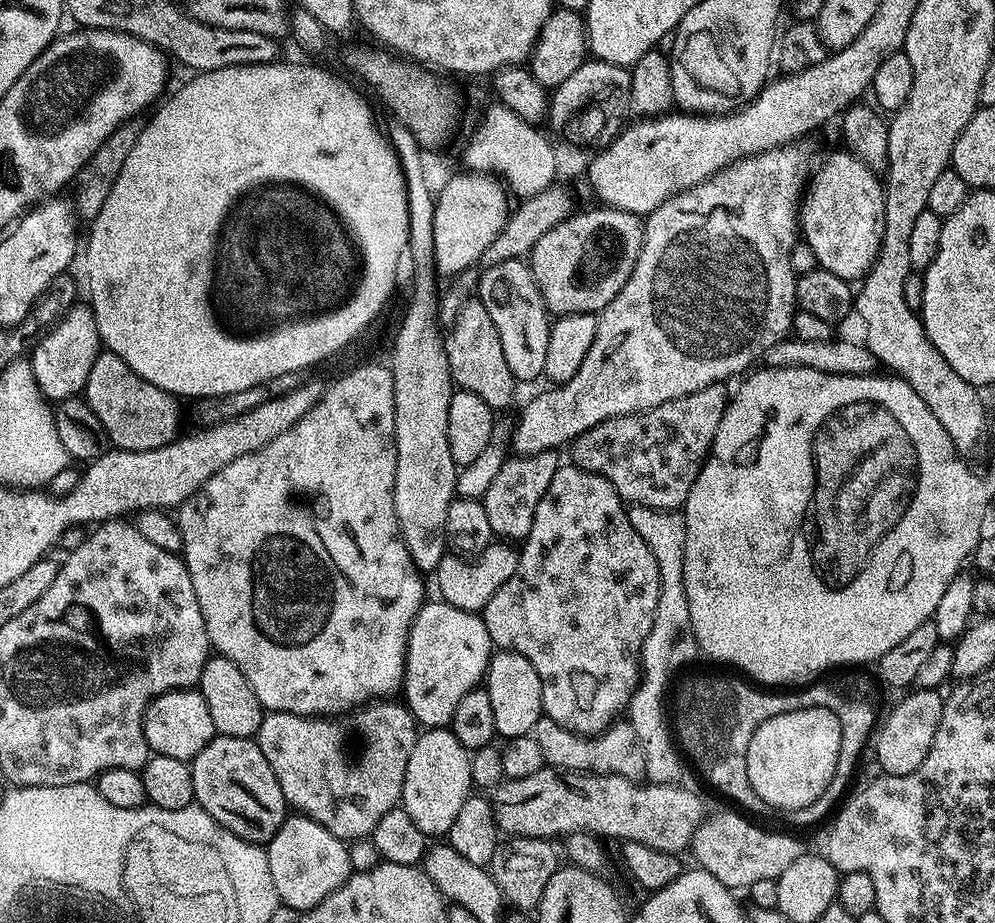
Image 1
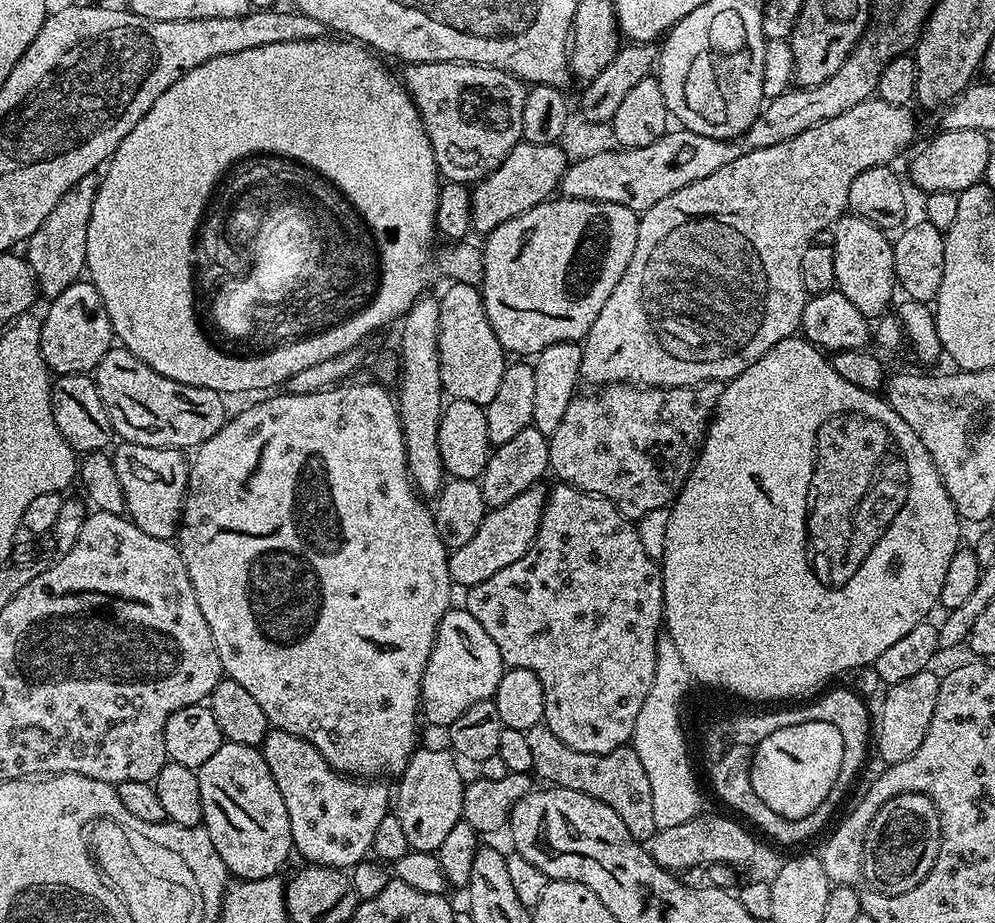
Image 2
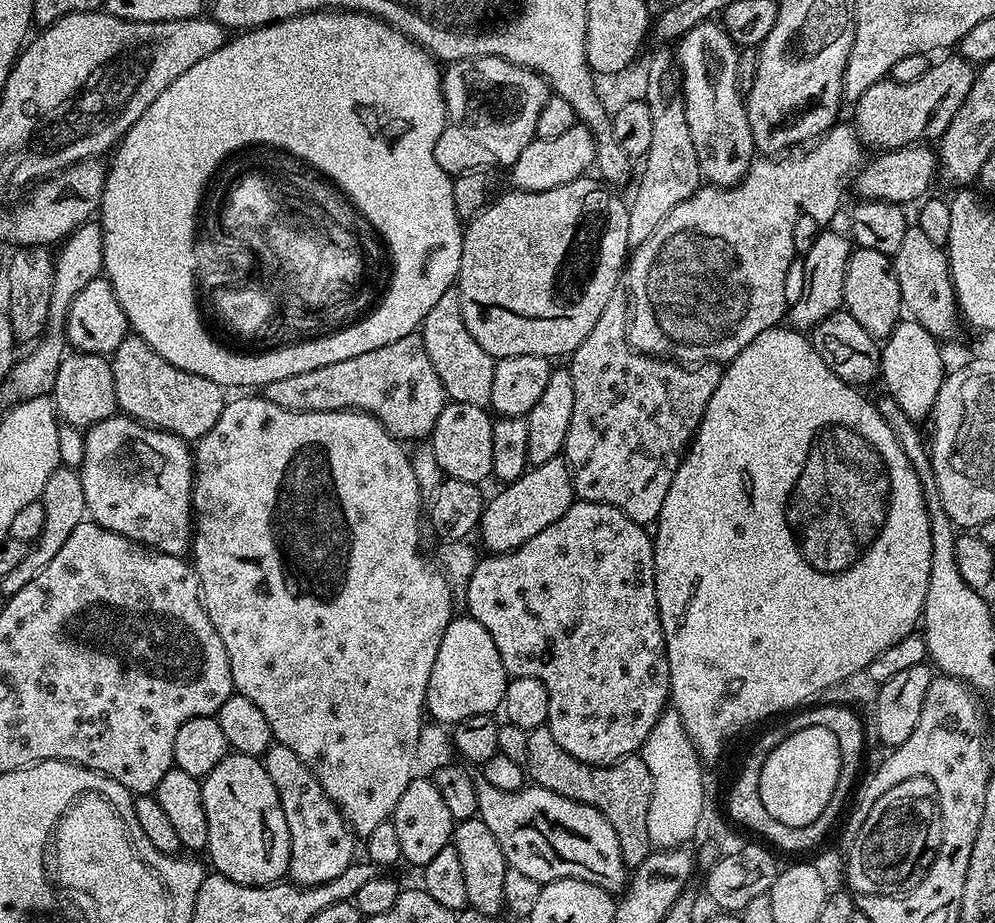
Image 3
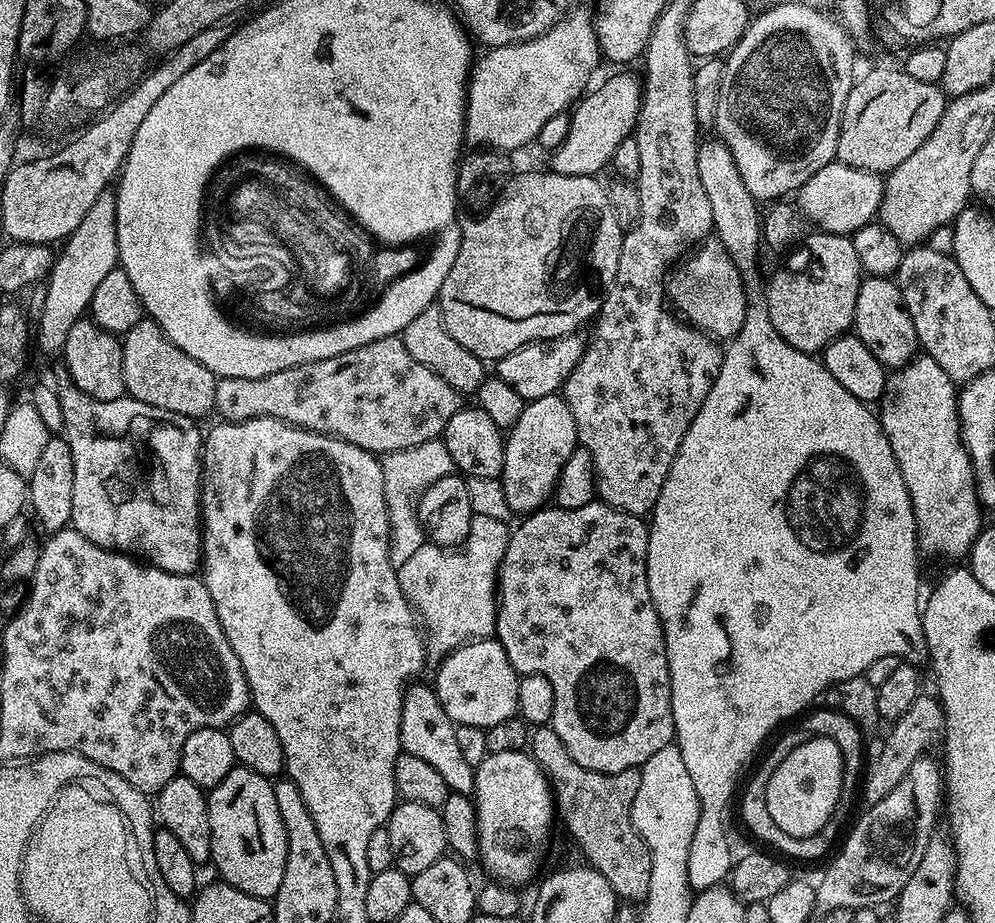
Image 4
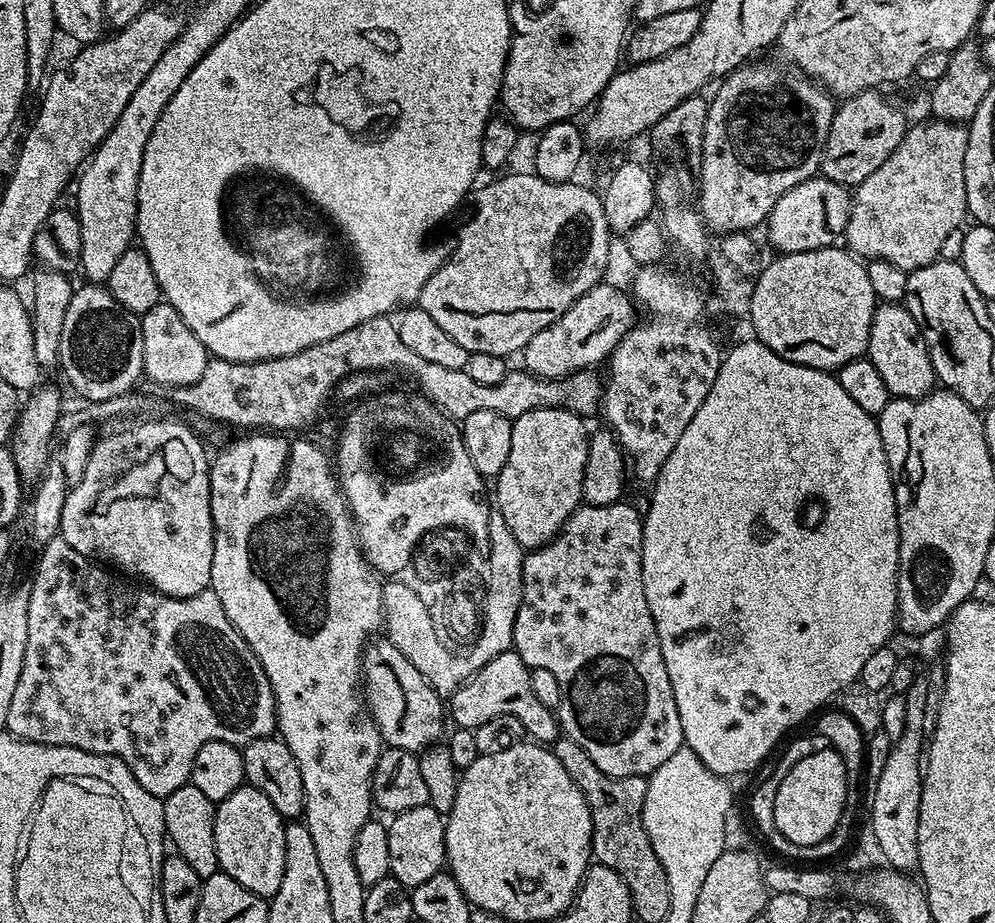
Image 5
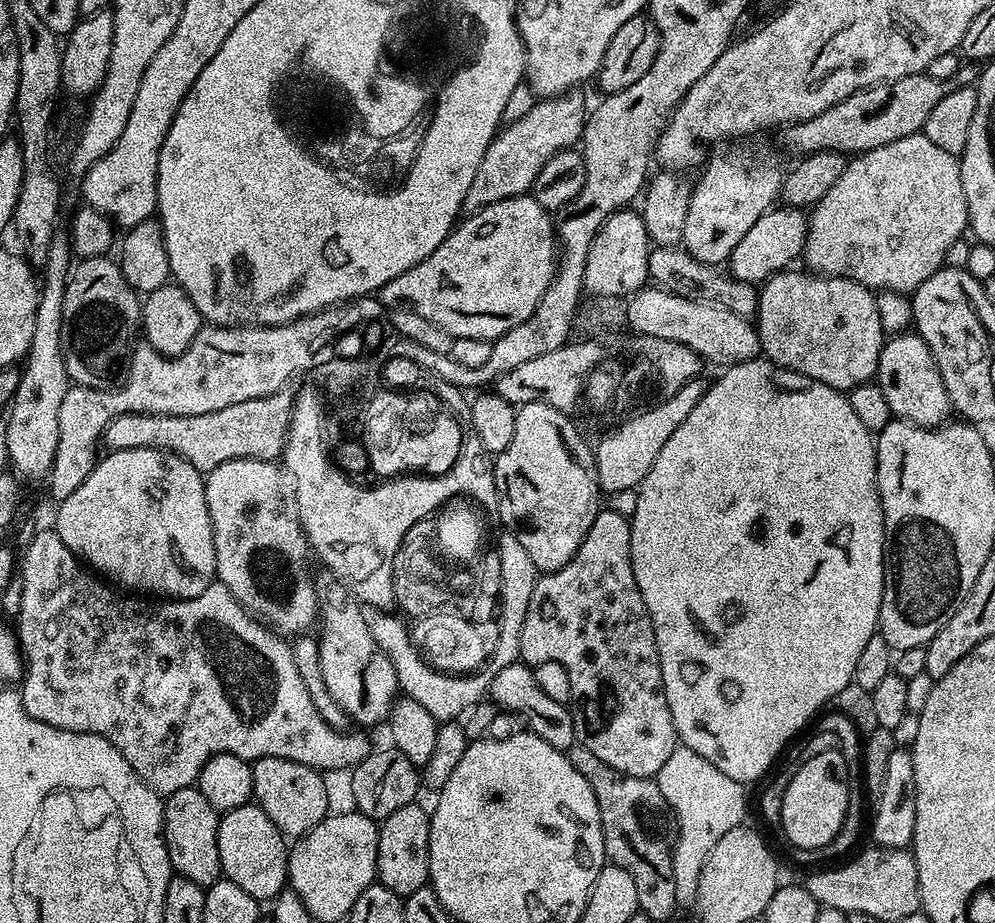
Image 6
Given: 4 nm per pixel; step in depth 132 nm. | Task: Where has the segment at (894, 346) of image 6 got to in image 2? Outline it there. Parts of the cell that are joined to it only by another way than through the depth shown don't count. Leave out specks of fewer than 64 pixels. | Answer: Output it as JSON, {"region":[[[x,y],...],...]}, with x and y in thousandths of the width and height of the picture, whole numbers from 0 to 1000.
{"region":[[[849,232],[840,239],[838,252],[840,257],[834,260],[834,268],[838,275],[838,297],[840,312],[866,340],[873,345],[883,345],[893,337],[896,320],[902,320],[901,294],[898,293],[897,261],[893,252],[887,247],[870,241],[865,234]]]}

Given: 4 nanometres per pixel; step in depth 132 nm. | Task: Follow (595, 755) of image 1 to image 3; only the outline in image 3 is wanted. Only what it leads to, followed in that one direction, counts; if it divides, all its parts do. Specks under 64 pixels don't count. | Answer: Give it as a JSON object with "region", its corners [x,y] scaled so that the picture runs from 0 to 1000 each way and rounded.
{"region":[[[548,787],[532,793],[529,800],[529,826],[525,831],[530,844],[538,853],[557,856],[557,860],[565,860],[565,865],[600,875],[609,891],[617,895],[617,904],[621,904],[621,917],[625,917],[625,930],[632,941],[642,938],[656,922],[657,917],[649,899],[649,882],[653,878],[655,863],[655,840],[641,817],[627,819],[617,828],[586,828],[565,813],[565,808],[557,804],[557,795],[553,795]]]}

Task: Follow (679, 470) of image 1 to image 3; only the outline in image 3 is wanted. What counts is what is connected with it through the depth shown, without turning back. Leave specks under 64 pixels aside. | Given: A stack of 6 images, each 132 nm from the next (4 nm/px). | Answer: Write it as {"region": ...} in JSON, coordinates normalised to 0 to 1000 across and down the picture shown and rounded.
{"region":[[[620,314],[613,323],[613,327],[609,327],[609,336],[605,336],[605,345],[601,345],[601,349],[597,349],[597,358],[593,358],[593,362],[589,362],[587,369],[579,376],[578,381],[574,382],[573,402],[577,410],[577,449],[573,453],[573,466],[569,466],[569,479],[565,493],[571,501],[571,507],[575,510],[575,525],[582,541],[612,546],[625,553],[625,557],[629,557],[629,561],[633,561],[637,567],[655,570],[663,559],[665,544],[669,544],[669,535],[673,531],[673,522],[677,522],[677,514],[698,473],[704,454],[708,452],[708,445],[714,436],[714,427],[718,427],[718,423],[722,423],[726,399],[722,394],[688,397],[674,388],[648,386],[646,381],[639,380],[631,369],[631,340],[631,317],[627,314]]]}

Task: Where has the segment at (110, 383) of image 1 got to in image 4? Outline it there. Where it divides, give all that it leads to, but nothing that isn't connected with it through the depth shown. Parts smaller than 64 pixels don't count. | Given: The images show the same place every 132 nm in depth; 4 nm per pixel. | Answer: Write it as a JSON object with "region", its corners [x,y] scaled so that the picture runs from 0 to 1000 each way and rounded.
{"region":[[[142,345],[131,359],[124,361],[123,372],[123,410],[128,428],[134,429],[139,436],[147,436],[151,440],[159,440],[163,444],[194,453],[202,453],[201,451],[216,443],[215,423],[219,411],[217,404],[203,397],[203,392],[191,388],[191,384],[179,379],[179,375],[171,371],[169,363],[152,345]]]}

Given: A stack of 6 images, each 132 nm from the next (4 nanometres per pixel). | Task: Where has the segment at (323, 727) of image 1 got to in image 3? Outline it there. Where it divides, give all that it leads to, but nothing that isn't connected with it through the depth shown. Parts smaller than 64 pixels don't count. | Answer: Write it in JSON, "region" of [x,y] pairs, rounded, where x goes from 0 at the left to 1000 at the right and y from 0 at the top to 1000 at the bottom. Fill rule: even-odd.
{"region":[[[274,805],[265,816],[263,827],[275,856],[279,856],[279,869],[287,882],[287,895],[291,899],[291,934],[288,948],[292,957],[311,962],[340,951],[356,934],[359,911],[356,902],[346,889],[335,867],[326,861],[320,843],[307,830],[304,821],[291,813],[291,808]],[[355,910],[355,911],[354,911]]]}

